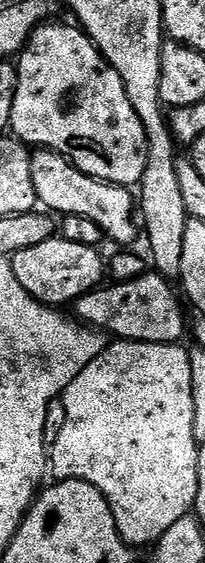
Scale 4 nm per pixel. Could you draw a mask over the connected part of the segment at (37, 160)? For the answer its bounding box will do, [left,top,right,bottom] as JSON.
[30,148,138,246]

